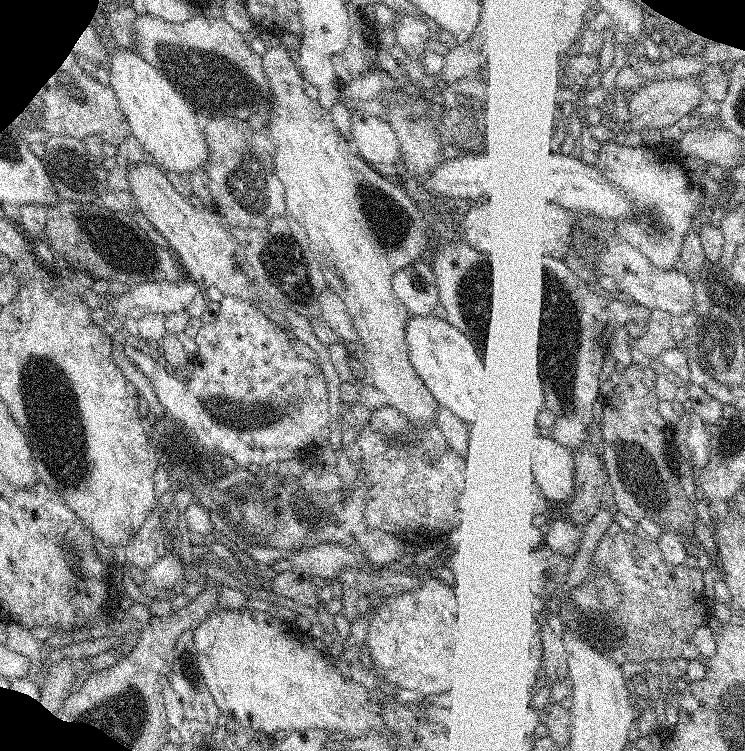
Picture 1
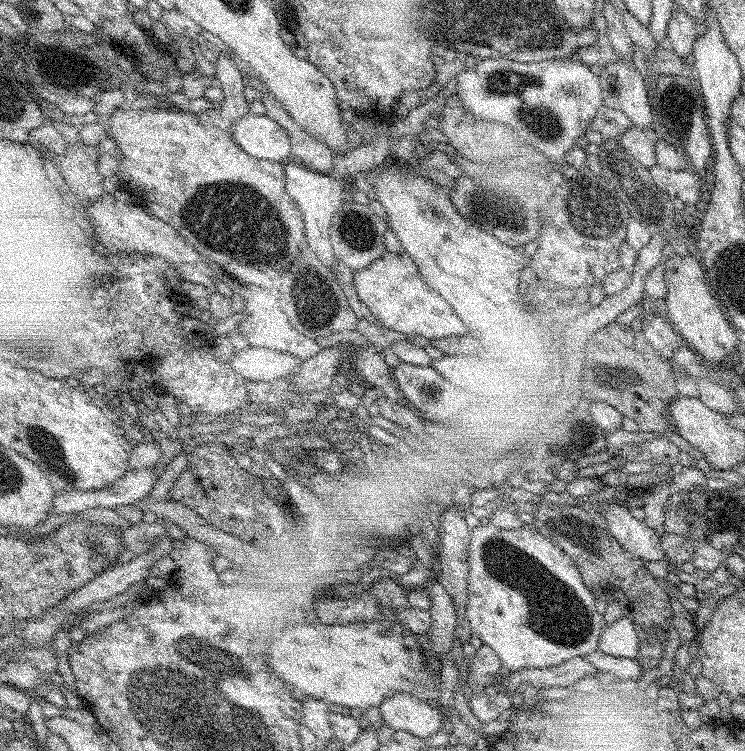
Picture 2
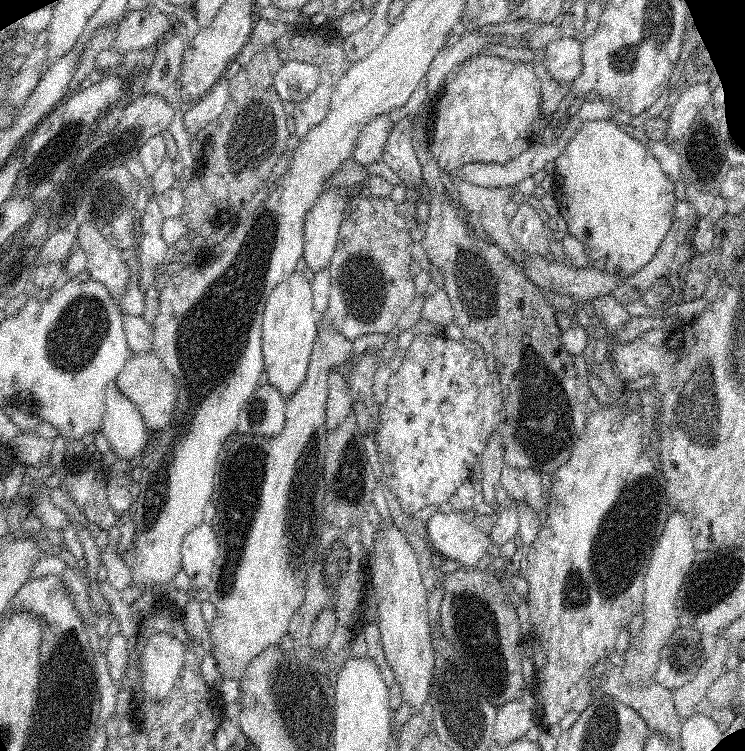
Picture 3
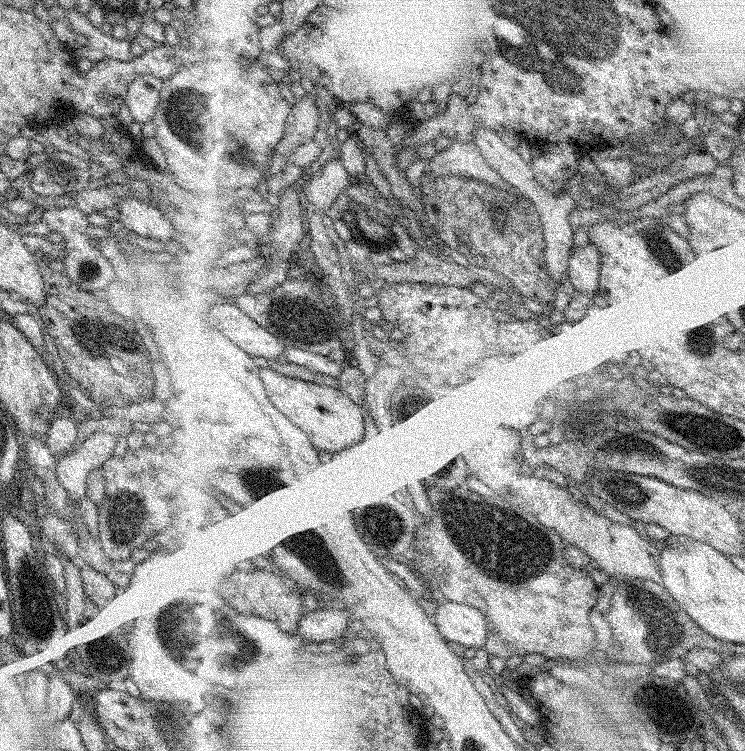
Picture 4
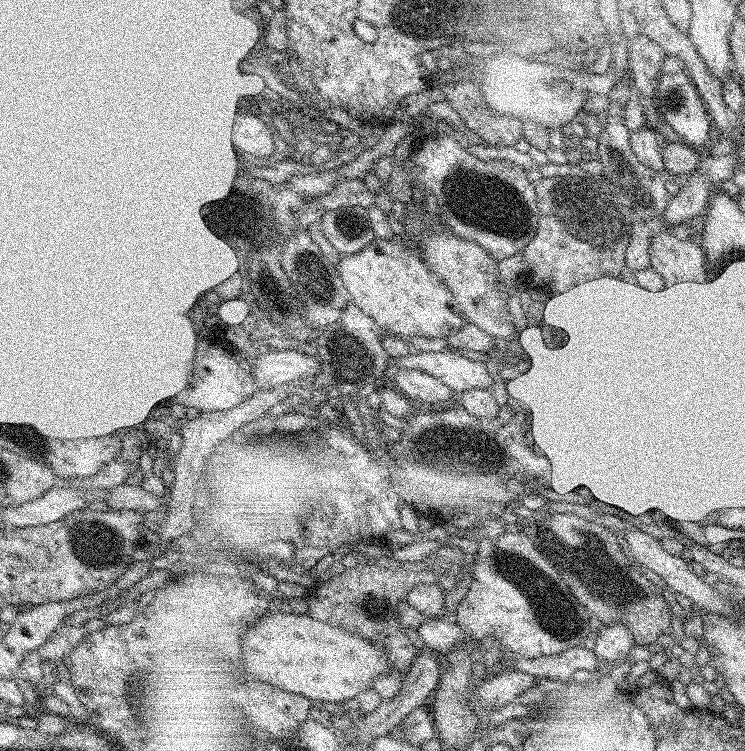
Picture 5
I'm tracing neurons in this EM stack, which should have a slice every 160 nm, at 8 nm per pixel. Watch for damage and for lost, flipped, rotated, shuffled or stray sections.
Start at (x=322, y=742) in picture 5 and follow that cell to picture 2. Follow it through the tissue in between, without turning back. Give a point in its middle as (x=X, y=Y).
(x=317, y=717)

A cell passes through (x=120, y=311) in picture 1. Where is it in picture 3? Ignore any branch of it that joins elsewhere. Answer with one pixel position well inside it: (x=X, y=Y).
(x=451, y=537)

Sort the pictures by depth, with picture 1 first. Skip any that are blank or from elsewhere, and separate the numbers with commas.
1, 3, 4, 2, 5

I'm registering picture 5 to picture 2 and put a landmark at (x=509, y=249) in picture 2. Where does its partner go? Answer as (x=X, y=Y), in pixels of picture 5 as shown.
(x=509, y=249)

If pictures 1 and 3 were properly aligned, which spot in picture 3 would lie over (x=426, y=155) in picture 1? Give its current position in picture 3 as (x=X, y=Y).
(x=168, y=493)

